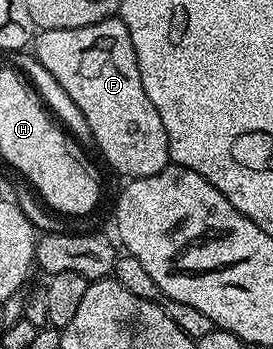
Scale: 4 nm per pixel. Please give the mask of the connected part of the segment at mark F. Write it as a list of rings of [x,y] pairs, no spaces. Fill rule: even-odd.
[[[116,16],[105,21],[91,23],[87,27],[74,29],[42,29],[31,42],[31,53],[55,77],[71,100],[83,111],[93,136],[92,144],[97,145],[105,161],[125,179],[146,177],[163,171],[170,164],[169,140],[163,131],[163,119],[155,111],[147,91],[143,91],[143,79],[139,79],[139,63],[135,59],[135,47],[131,47],[131,35],[127,27]]]

